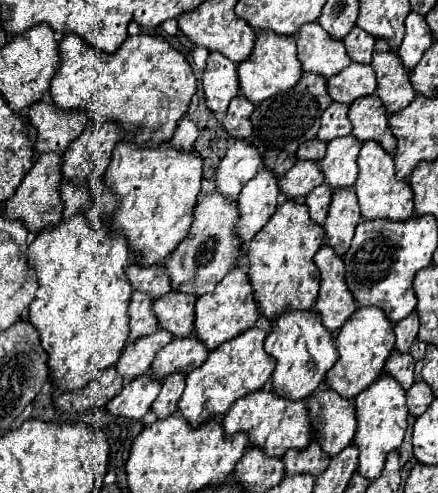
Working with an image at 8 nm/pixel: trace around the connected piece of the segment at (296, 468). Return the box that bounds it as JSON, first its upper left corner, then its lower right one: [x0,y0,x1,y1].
[283,442,329,476]

